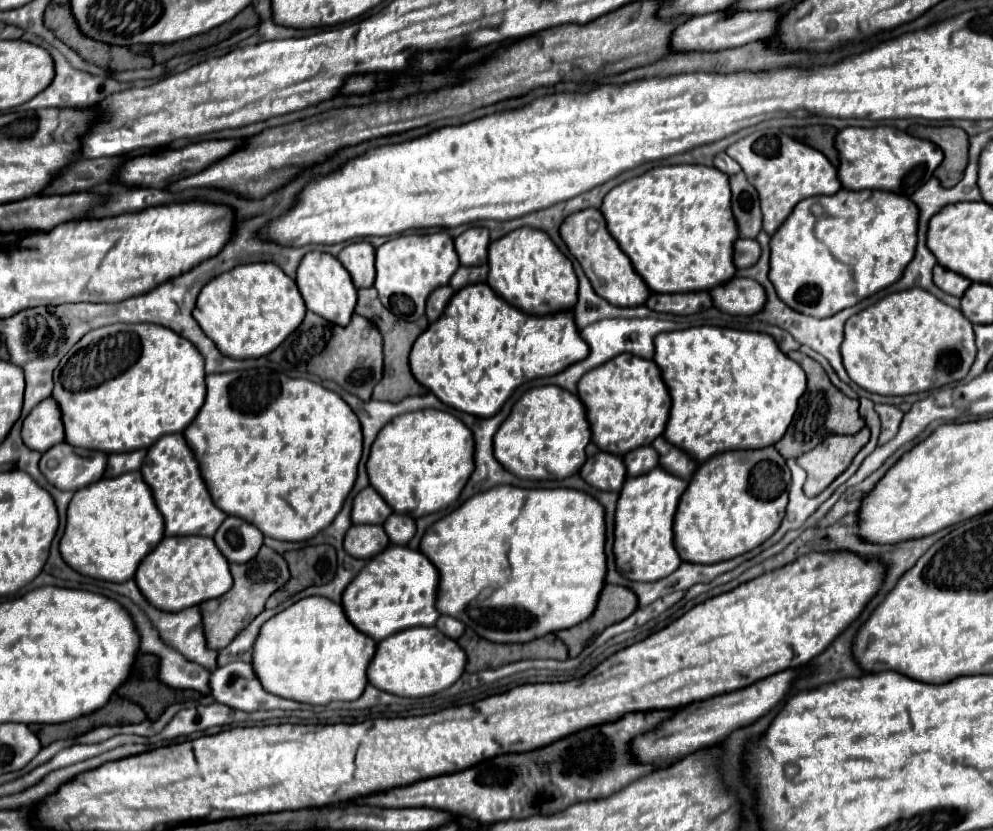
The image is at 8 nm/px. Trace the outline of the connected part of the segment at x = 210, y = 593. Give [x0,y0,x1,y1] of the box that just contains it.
[135,536,231,612]

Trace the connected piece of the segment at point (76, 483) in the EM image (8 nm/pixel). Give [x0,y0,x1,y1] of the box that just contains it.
[41,442,107,490]

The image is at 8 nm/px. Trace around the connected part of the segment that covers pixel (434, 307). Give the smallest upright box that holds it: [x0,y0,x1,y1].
[425,286,453,322]

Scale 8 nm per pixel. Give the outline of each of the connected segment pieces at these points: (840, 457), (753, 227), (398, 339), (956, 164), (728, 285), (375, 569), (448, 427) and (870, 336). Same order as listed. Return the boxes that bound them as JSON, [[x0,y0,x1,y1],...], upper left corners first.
[[797,426,869,494],[729,172,761,238],[355,288,429,402],[915,126,969,188],[709,276,765,314],[343,546,441,642],[367,410,475,518],[841,286,977,396]]

